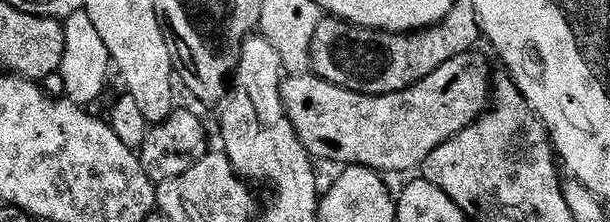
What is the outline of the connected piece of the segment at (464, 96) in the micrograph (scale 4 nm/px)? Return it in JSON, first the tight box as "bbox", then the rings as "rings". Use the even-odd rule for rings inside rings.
{"bbox":[280,50,494,174],"rings":[[[473,50],[468,53],[459,54],[458,57],[450,59],[450,62],[446,62],[446,64],[440,66],[438,70],[434,70],[432,74],[427,75],[426,78],[422,78],[416,85],[412,85],[408,89],[404,89],[398,93],[367,96],[364,93],[346,90],[334,82],[326,82],[322,77],[315,74],[285,75],[280,89],[282,90],[284,109],[290,118],[290,122],[294,126],[294,130],[298,134],[298,138],[317,161],[333,160],[334,163],[340,164],[339,166],[359,166],[361,168],[371,168],[372,171],[381,174],[389,174],[388,172],[408,172],[411,168],[419,169],[421,165],[423,165],[425,158],[434,150],[438,150],[438,146],[442,146],[450,138],[454,138],[462,130],[466,130],[470,127],[475,120],[479,120],[490,107],[490,101],[494,95],[494,75],[492,76],[492,68],[488,65],[487,58],[480,53],[480,50]]]}

